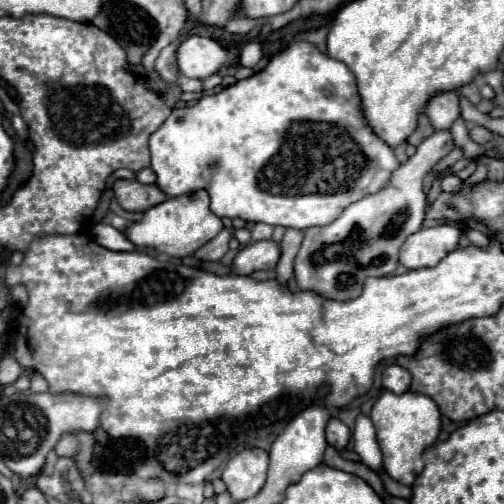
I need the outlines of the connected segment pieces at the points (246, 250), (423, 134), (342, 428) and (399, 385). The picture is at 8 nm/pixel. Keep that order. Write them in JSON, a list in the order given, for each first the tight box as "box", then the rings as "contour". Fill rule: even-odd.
[{"box":[233,239,279,275],"contour":[[[263,239],[243,247],[237,253],[233,267],[239,275],[249,275],[257,269],[275,269],[277,261],[279,261],[279,243],[271,239]]]},{"box":[407,113,433,145],"contour":[[[419,113],[419,123],[417,123],[417,129],[413,131],[413,135],[407,139],[411,145],[419,145],[423,139],[427,139],[429,135],[433,133],[433,127],[429,125],[429,119],[427,119],[427,115],[425,113]]]},{"box":[325,417,351,451],"contour":[[[331,417],[327,427],[325,427],[325,437],[327,437],[329,445],[333,445],[335,449],[341,451],[341,449],[345,449],[347,441],[351,437],[351,431],[349,431],[349,427],[343,421],[339,421],[337,417]]]},{"box":[383,365,411,393],"contour":[[[389,365],[383,371],[383,387],[393,393],[405,393],[411,385],[411,373],[399,365]]]}]

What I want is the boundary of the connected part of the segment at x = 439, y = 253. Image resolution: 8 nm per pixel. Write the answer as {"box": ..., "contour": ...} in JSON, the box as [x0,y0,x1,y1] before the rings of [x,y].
{"box":[399,225,459,269],"contour":[[[439,225],[419,229],[401,245],[399,263],[407,269],[435,267],[447,253],[459,247],[459,227]]]}

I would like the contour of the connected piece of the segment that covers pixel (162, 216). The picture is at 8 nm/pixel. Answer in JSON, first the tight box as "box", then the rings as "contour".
{"box":[125,189,223,257],"contour":[[[201,189],[191,195],[169,197],[167,201],[151,207],[149,211],[145,211],[143,221],[133,223],[125,235],[137,247],[153,247],[169,257],[187,257],[193,255],[199,247],[203,247],[207,241],[211,241],[221,229],[223,223],[219,217],[215,217],[215,213],[211,213],[209,195]]]}

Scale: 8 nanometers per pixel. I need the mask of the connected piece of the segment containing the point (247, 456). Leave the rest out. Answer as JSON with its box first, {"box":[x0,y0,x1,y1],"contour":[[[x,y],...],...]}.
{"box":[223,447,269,503],"contour":[[[247,447],[229,459],[223,469],[223,481],[233,497],[233,503],[249,499],[263,489],[267,465],[269,455],[265,449],[259,447]]]}

